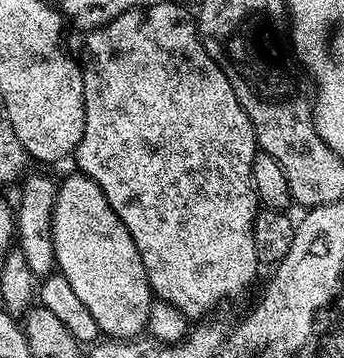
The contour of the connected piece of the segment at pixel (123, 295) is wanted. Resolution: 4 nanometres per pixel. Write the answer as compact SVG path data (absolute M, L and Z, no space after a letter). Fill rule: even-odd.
M73 173L58 183L52 217L52 237L57 270L68 277L76 297L92 313L99 332L114 341L137 339L146 331L152 292L144 261L132 241L132 233L116 217L104 189L87 175Z

